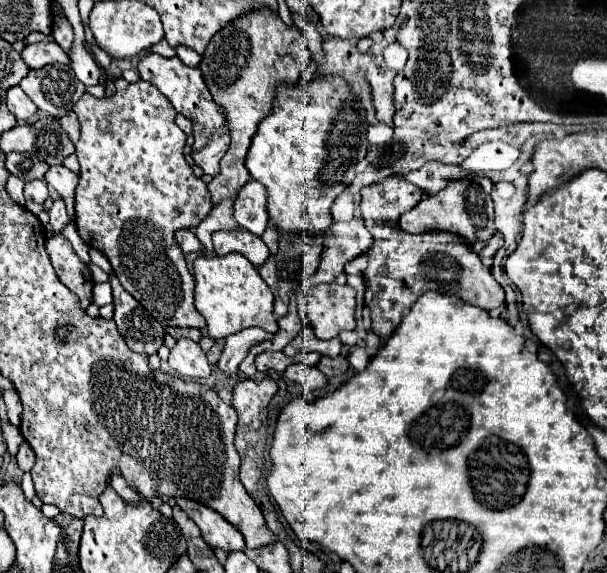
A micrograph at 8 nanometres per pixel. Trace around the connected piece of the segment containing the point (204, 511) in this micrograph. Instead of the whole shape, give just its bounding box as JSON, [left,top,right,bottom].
[177,498,247,552]

